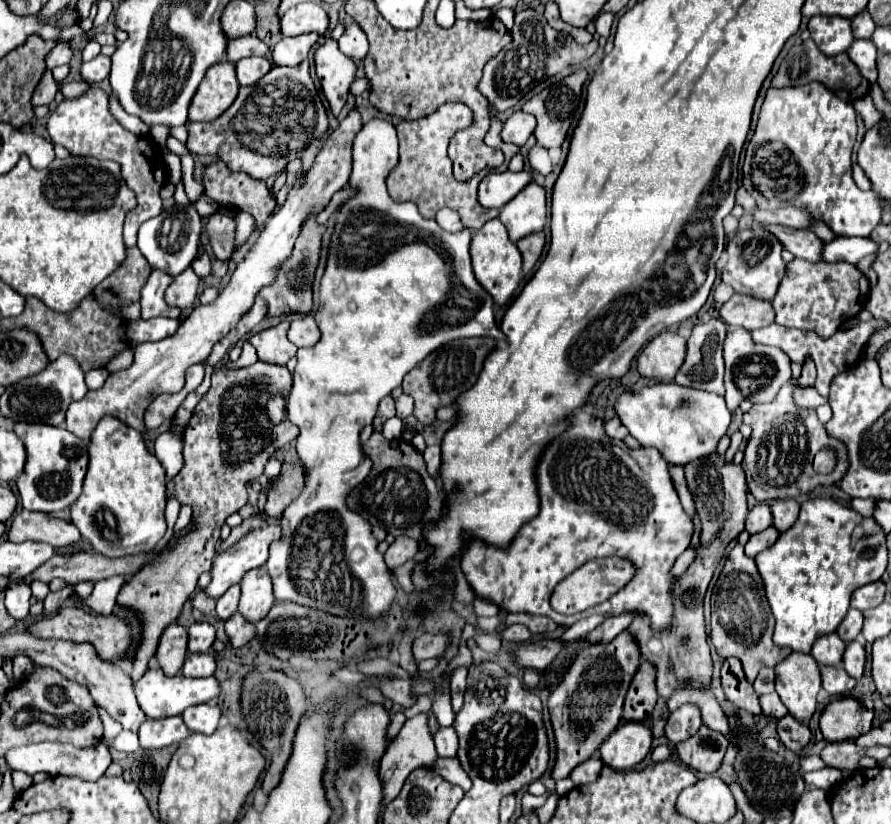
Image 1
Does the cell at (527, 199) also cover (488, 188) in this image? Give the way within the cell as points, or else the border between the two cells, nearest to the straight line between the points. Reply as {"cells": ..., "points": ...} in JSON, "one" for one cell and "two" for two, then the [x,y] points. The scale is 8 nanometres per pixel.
{"cells":"two","points":[[499,209],[502,209],[510,200],[513,200],[514,196],[517,196],[518,192],[521,192],[522,188],[525,188],[533,179]]}

